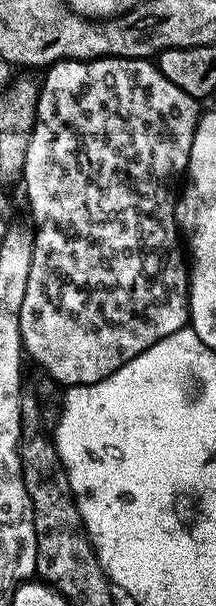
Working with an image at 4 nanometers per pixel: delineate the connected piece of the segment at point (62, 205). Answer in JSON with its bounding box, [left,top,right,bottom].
[21,56,199,384]

